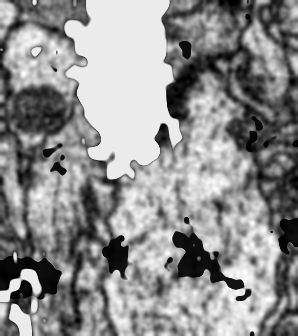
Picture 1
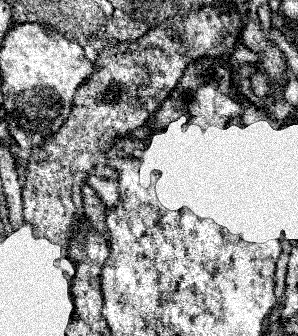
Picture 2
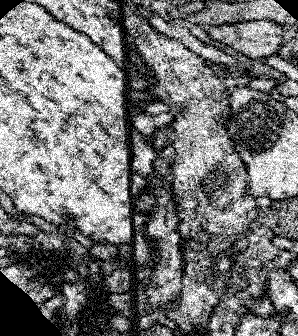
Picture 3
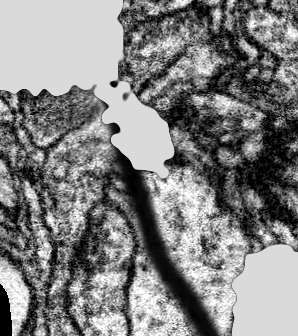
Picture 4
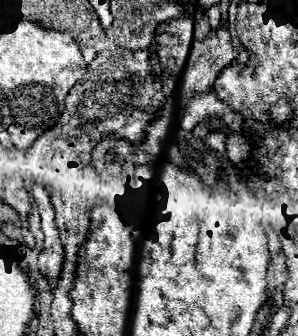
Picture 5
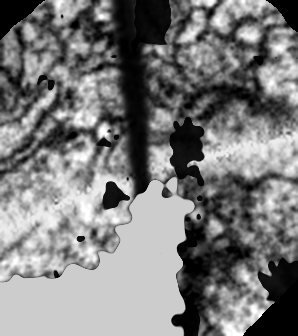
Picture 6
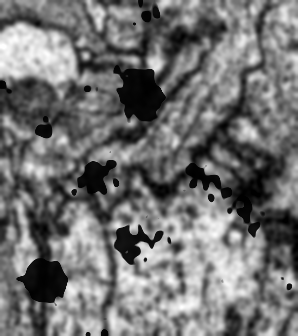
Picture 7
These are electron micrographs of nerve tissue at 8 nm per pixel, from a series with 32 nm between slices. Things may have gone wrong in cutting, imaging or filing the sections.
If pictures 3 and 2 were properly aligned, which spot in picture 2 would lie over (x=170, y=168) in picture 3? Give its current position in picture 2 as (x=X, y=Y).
(x=125, y=142)

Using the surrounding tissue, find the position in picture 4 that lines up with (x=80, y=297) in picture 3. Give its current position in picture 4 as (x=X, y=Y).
(x=291, y=137)

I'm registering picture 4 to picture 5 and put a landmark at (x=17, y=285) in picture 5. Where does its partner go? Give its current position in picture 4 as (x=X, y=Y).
(x=11, y=286)

